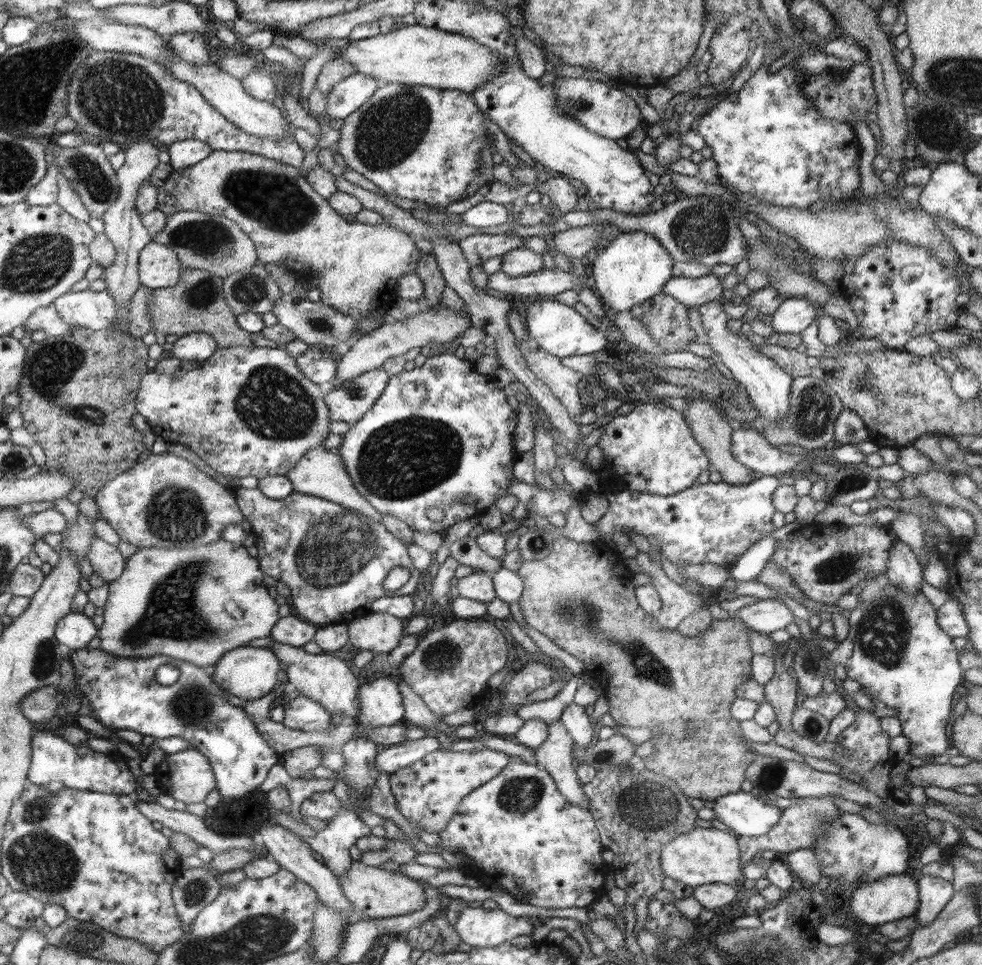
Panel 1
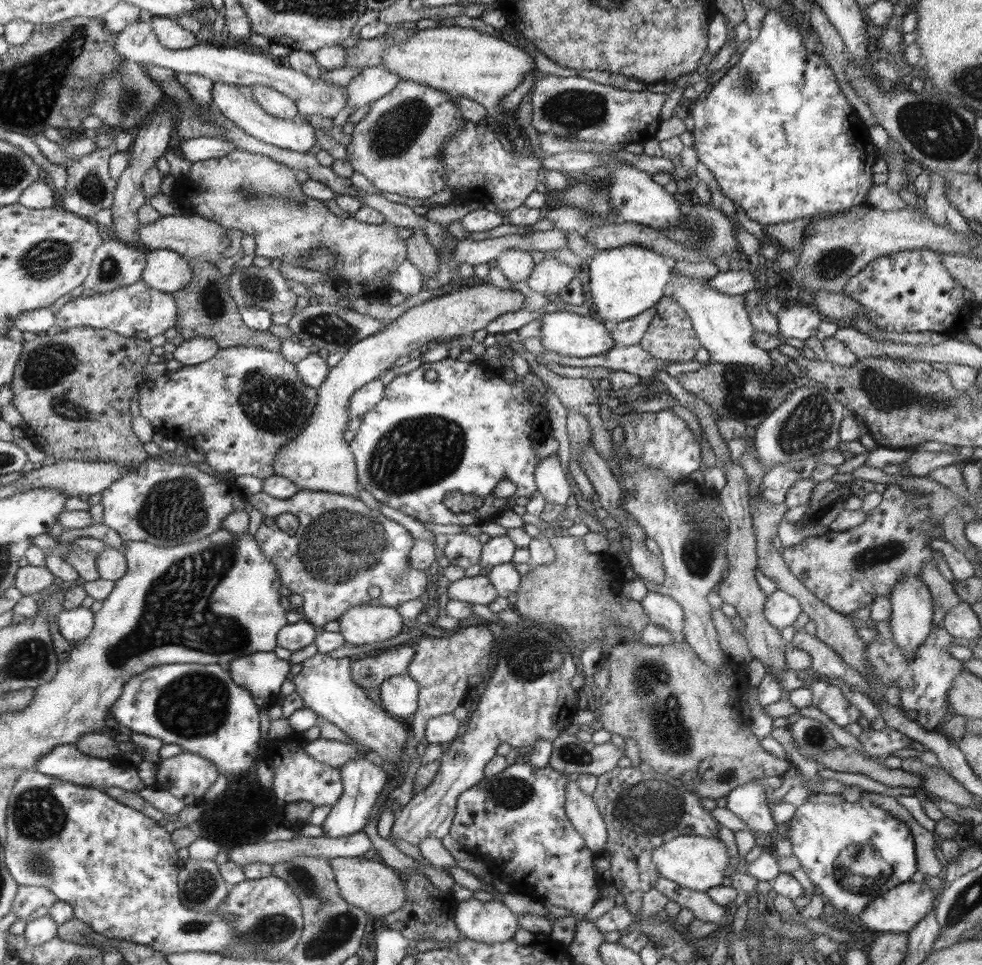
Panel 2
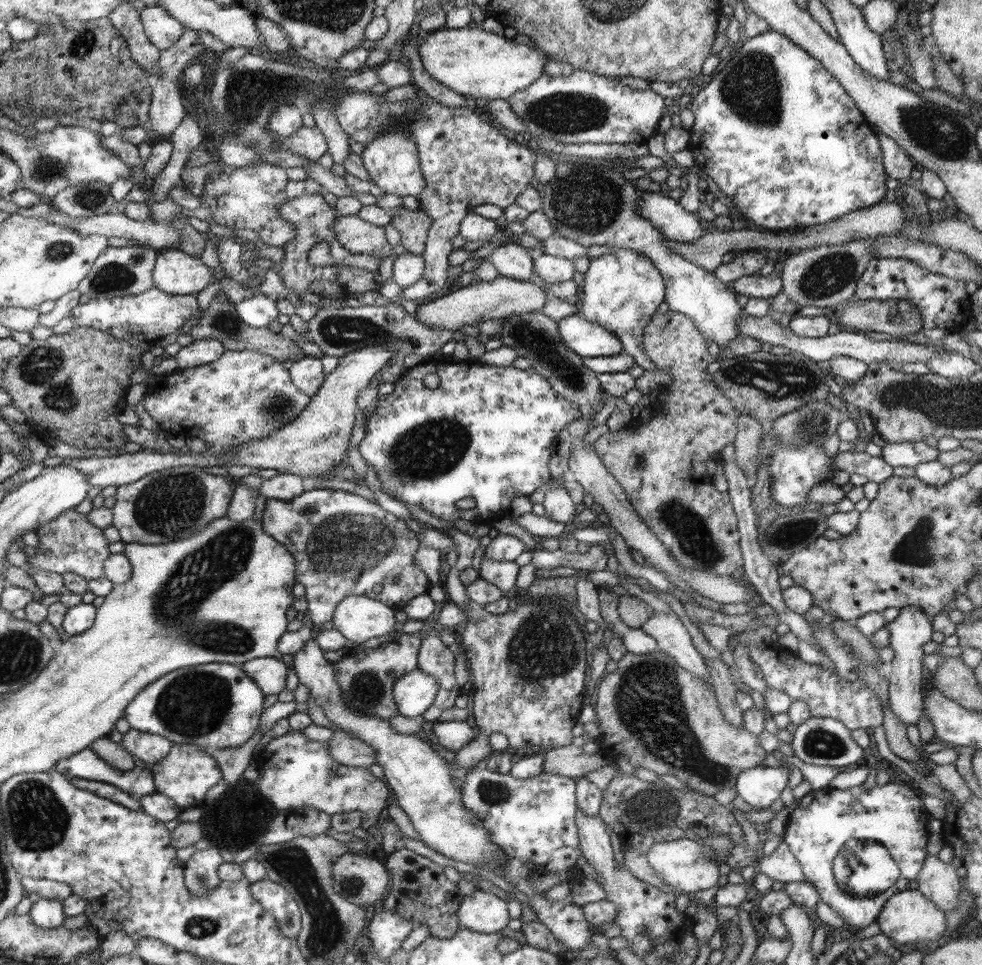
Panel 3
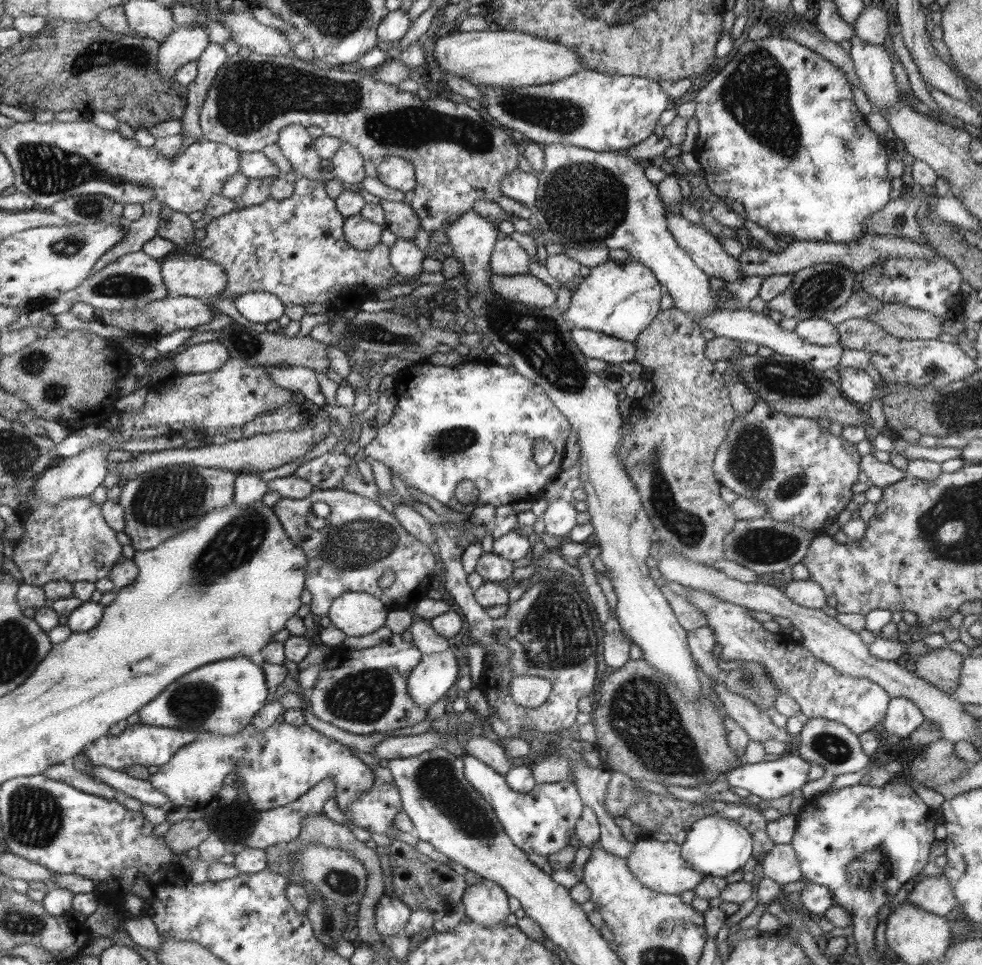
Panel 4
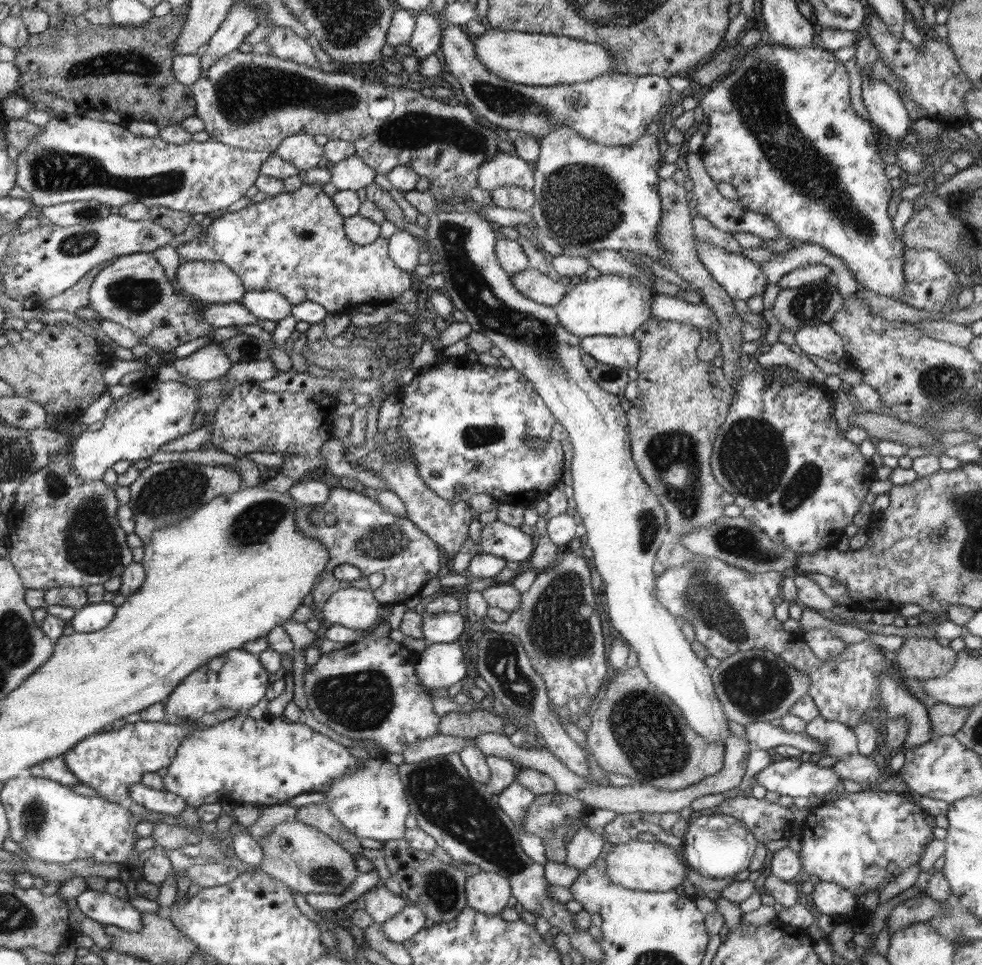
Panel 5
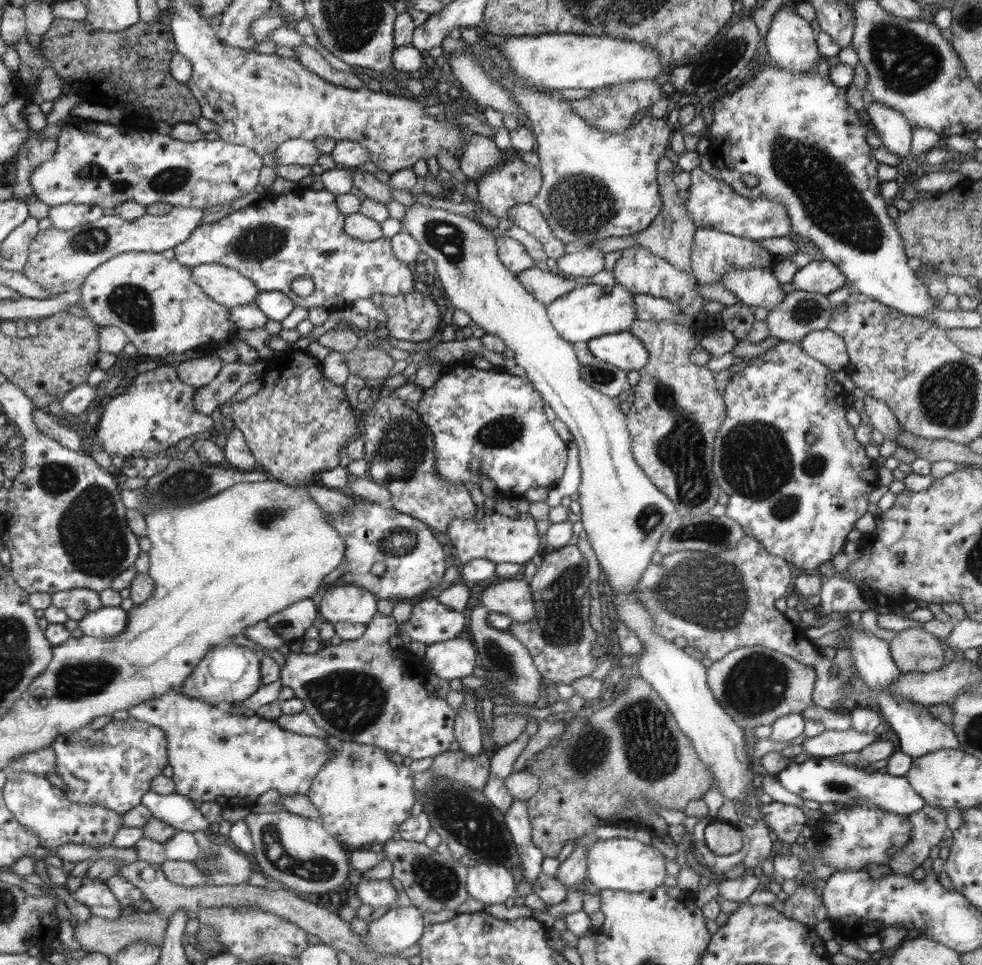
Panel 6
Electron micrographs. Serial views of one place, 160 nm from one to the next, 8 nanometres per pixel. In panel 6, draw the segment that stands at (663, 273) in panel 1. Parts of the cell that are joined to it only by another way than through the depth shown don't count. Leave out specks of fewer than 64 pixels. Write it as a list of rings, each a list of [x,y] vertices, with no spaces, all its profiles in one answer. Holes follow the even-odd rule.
[[[590,283],[578,288],[574,287],[574,290],[568,294],[548,304],[547,312],[556,330],[572,344],[588,342],[599,336],[630,331],[637,320],[635,294],[620,283],[615,283],[614,286]]]

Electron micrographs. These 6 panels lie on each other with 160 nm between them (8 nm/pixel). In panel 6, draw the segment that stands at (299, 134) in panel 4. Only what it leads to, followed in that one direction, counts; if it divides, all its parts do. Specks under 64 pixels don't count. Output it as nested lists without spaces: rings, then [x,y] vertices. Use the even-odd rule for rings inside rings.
[[[292,138],[280,144],[276,153],[276,164],[284,166],[310,166],[317,164],[321,156],[320,150],[316,148],[314,141],[302,138]]]

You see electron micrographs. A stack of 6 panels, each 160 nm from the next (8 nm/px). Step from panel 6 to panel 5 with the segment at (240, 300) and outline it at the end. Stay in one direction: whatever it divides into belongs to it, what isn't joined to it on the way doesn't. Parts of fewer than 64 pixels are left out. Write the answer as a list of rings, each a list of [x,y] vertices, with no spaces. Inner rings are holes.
[[[184,261],[175,272],[174,278],[181,286],[185,296],[204,301],[206,304],[228,304],[229,302],[240,302],[247,290],[239,275],[227,264],[222,262],[208,261]]]

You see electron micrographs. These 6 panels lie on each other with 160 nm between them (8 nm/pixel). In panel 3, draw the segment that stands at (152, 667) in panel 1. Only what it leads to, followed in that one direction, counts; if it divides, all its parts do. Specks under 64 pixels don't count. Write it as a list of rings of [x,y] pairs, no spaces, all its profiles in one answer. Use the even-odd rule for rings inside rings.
[[[206,663],[191,667],[180,667],[178,670],[162,675],[160,679],[147,684],[136,698],[128,704],[123,718],[130,723],[131,729],[140,732],[156,733],[168,737],[174,744],[190,744],[206,747],[210,750],[234,748],[250,740],[258,728],[260,714],[264,710],[263,689],[246,676],[240,666],[226,663]]]

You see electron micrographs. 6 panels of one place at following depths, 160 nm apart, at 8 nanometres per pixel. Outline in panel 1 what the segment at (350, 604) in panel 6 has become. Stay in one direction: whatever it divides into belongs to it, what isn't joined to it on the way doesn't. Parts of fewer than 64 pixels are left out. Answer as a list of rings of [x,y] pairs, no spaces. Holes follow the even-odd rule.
[[[370,612],[347,622],[346,628],[352,646],[382,655],[401,644],[404,622],[396,616]]]

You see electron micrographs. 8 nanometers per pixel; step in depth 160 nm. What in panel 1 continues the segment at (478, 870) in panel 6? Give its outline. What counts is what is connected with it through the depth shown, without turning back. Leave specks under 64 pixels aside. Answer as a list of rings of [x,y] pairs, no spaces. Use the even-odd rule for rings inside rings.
[[[462,905],[454,930],[461,942],[472,947],[490,948],[512,942],[516,936],[532,935],[534,925],[526,917],[514,917],[502,909],[486,910]]]

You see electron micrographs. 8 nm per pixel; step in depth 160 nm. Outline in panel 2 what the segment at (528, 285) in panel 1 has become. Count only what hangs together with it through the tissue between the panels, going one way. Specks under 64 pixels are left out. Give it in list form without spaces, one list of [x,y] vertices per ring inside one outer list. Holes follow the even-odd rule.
[[[548,255],[540,263],[535,264],[529,276],[529,287],[540,294],[544,292],[556,294],[576,278],[574,267]]]

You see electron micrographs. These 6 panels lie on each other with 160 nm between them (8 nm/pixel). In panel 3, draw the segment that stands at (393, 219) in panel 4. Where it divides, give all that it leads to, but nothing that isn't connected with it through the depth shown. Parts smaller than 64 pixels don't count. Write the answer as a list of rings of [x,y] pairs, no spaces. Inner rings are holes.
[[[401,205],[394,208],[391,224],[402,235],[400,249],[414,255],[424,255],[428,229],[432,226],[433,218],[422,210],[408,210]]]

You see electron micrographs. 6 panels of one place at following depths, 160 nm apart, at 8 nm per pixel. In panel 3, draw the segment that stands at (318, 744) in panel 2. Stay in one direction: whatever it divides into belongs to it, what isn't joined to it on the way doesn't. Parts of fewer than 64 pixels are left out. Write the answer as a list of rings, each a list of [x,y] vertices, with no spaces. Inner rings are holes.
[[[337,729],[327,743],[331,757],[340,764],[364,768],[375,763],[375,750],[360,739],[346,735],[344,731]]]

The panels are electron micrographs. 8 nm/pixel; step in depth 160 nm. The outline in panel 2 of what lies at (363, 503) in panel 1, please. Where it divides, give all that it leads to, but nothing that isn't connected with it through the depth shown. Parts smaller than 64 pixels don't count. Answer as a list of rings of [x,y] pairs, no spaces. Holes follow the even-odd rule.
[[[463,284],[446,295],[440,295],[414,307],[409,308],[394,322],[388,323],[382,330],[372,336],[358,341],[343,355],[324,384],[317,389],[319,400],[311,420],[297,438],[289,440],[273,462],[276,474],[284,475],[298,487],[299,491],[333,492],[359,498],[358,481],[352,460],[351,445],[344,442],[342,434],[348,426],[348,404],[351,396],[364,384],[378,379],[384,370],[393,366],[402,356],[409,356],[412,350],[419,349],[431,340],[438,343],[450,343],[452,338],[464,336],[476,330],[482,330],[494,318],[507,312],[516,312],[523,308],[523,292],[511,286],[497,287],[492,284]]]

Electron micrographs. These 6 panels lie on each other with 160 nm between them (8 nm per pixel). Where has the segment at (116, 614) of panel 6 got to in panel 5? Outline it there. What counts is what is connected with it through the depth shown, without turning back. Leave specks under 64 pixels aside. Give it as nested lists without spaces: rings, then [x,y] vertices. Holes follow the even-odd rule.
[[[111,602],[90,603],[80,608],[70,620],[75,632],[88,634],[98,632],[111,624],[115,619],[117,608]]]

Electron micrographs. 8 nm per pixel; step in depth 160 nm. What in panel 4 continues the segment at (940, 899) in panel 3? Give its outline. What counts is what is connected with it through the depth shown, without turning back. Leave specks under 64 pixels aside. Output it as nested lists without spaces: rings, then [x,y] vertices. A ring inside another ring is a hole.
[[[942,873],[937,876],[923,877],[907,896],[912,904],[938,916],[950,914],[958,902],[953,893],[953,886]]]

